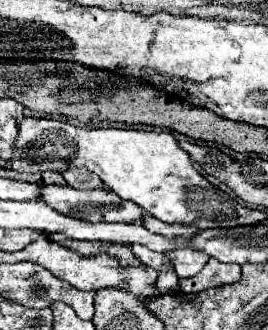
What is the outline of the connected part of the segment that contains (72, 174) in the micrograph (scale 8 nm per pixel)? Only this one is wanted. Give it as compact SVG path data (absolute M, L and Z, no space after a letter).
M68 169L62 173L66 183L74 189L104 189L104 183L100 181L100 177L96 177L92 171L88 169Z

